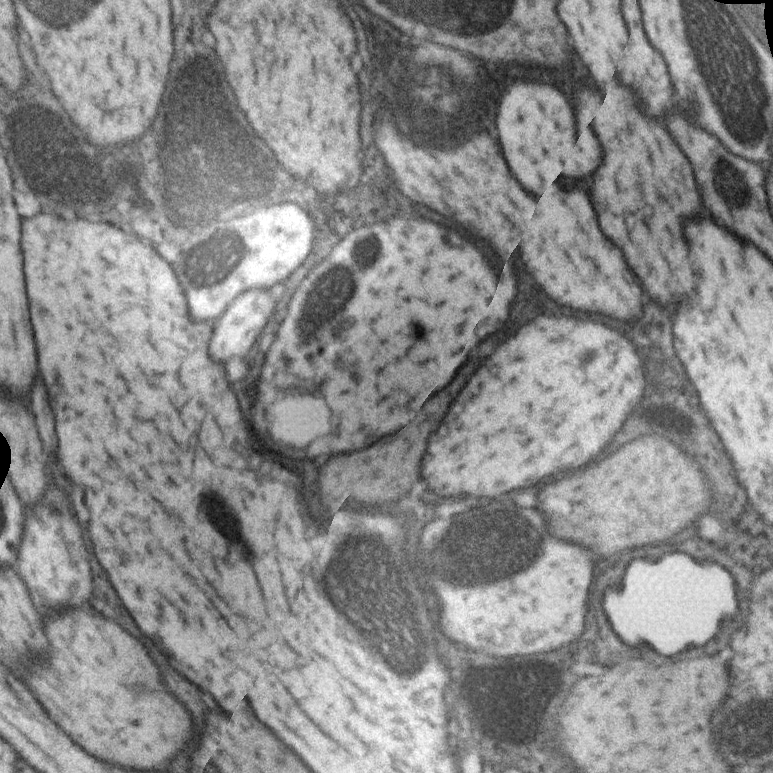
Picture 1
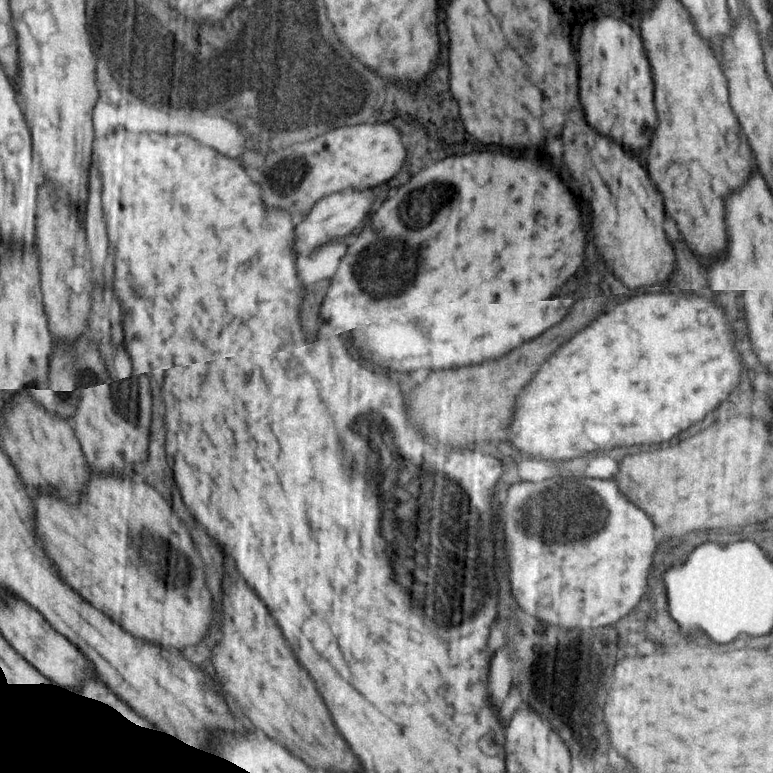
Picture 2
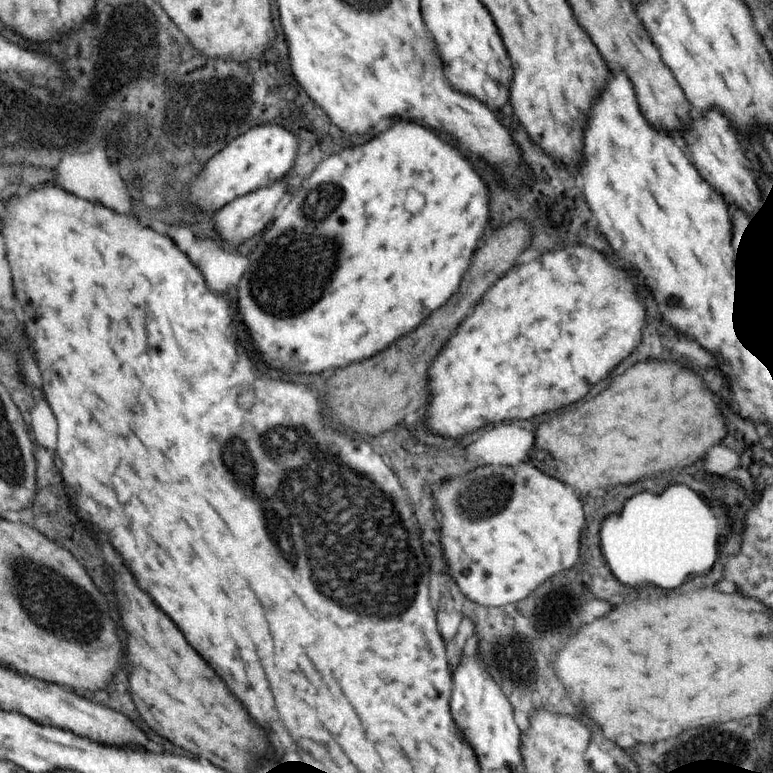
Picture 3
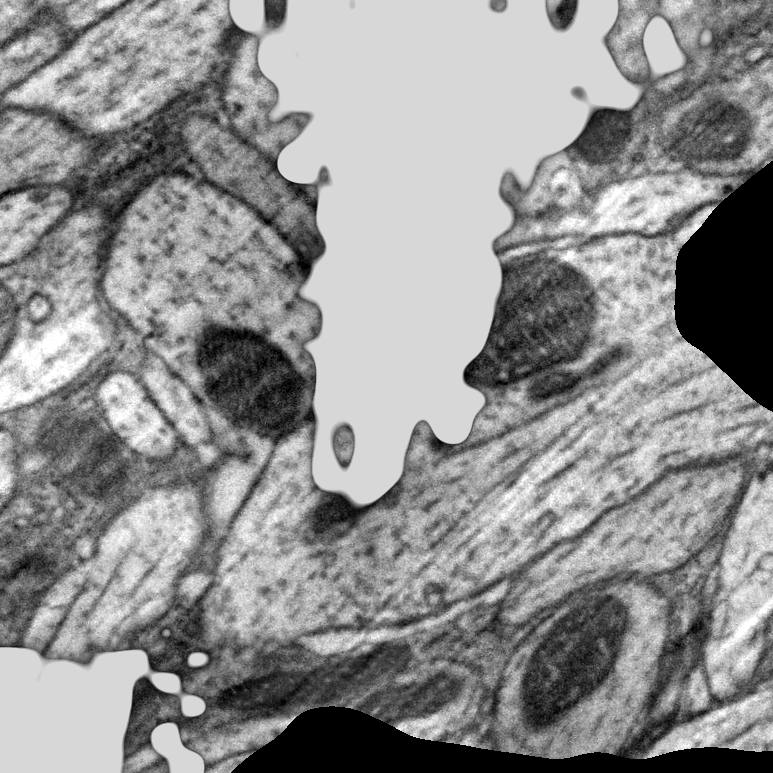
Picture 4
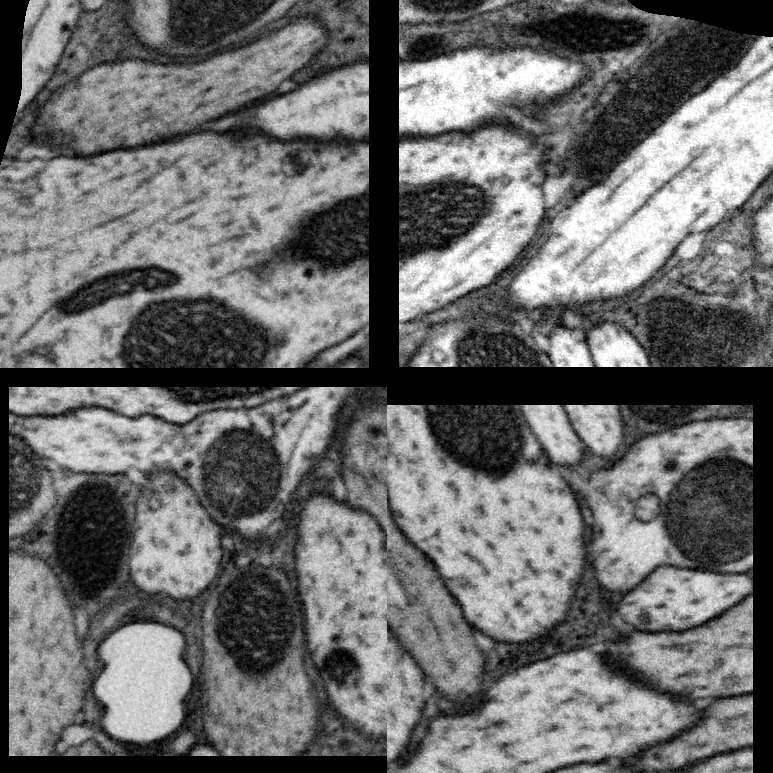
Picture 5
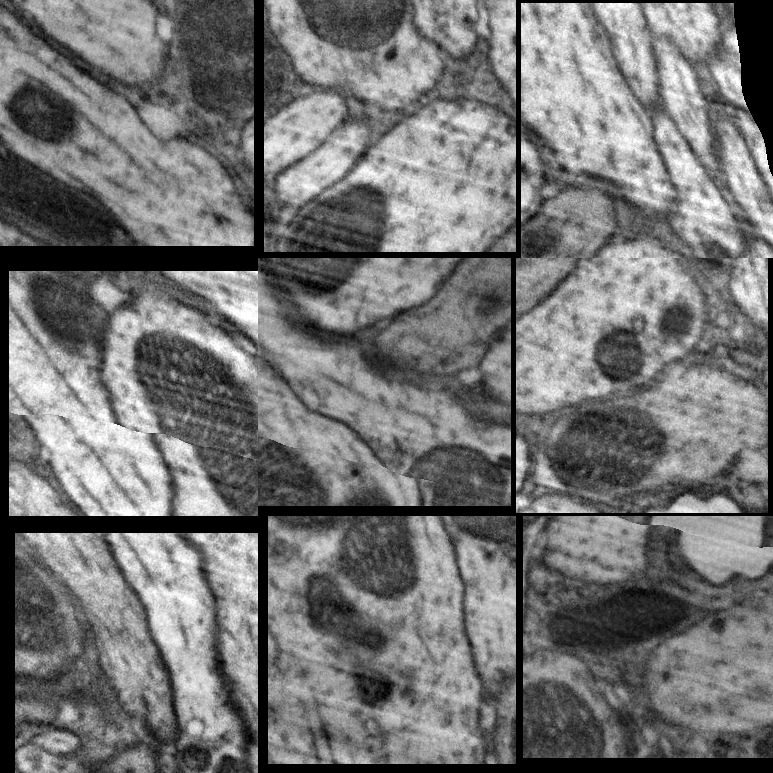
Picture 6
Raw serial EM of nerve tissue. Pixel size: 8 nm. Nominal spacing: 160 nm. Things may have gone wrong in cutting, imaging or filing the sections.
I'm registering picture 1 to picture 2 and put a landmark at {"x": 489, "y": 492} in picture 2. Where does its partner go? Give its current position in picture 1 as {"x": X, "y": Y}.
{"x": 434, "y": 529}

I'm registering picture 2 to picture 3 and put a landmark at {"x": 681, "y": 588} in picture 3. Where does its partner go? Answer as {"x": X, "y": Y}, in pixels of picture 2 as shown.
{"x": 752, "y": 638}

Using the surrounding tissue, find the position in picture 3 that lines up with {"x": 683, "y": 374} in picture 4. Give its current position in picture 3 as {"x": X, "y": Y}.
{"x": 303, "y": 694}

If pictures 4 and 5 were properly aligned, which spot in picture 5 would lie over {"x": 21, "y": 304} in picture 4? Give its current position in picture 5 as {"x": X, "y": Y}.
{"x": 661, "y": 523}

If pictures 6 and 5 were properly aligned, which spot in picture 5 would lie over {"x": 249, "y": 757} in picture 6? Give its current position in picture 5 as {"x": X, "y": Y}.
{"x": 41, "y": 174}

